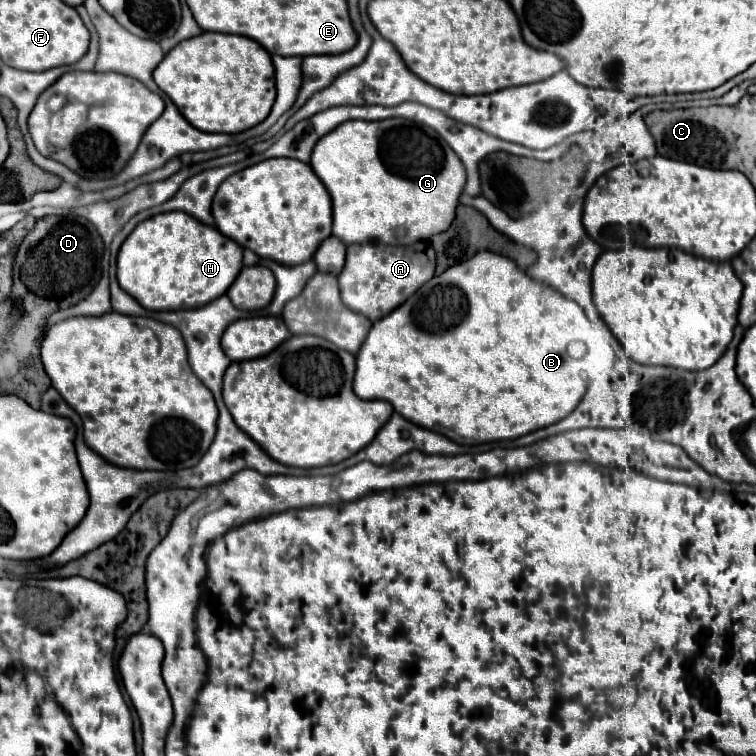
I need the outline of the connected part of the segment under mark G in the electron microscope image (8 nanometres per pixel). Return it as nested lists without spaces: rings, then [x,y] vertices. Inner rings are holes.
[[[408,119],[348,121],[316,143],[310,165],[332,197],[332,235],[348,245],[368,241],[412,245],[416,241],[428,241],[436,233],[444,233],[454,221],[458,197],[466,185],[466,169],[452,147],[434,129]]]

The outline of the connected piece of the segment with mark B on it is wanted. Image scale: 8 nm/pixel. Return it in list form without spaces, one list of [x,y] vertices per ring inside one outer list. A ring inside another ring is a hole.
[[[480,251],[472,259],[446,269],[438,277],[432,277],[404,305],[400,305],[388,317],[382,317],[380,321],[376,321],[372,325],[364,345],[360,347],[360,351],[356,355],[354,393],[364,401],[372,401],[372,399],[388,401],[406,421],[410,421],[418,427],[424,427],[428,431],[432,429],[434,433],[440,433],[460,445],[478,445],[478,443],[490,443],[490,441],[502,441],[502,439],[516,439],[530,431],[552,425],[552,423],[564,419],[568,413],[572,413],[572,409],[580,403],[580,399],[584,397],[586,387],[588,387],[584,362],[593,362],[592,368],[596,370],[598,357],[594,357],[594,353],[596,353],[594,349],[596,349],[594,347],[594,327],[592,327],[592,321],[586,317],[582,305],[576,305],[572,299],[556,293],[548,285],[534,281],[512,259],[492,253],[492,251]]]

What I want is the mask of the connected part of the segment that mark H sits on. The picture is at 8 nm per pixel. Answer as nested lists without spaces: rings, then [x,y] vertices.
[[[184,211],[160,213],[142,221],[122,243],[118,253],[118,283],[120,287],[132,295],[144,309],[154,311],[172,311],[172,309],[194,309],[200,305],[208,305],[216,297],[224,295],[228,287],[234,283],[242,269],[242,247],[224,237],[216,227],[204,225],[190,217]]]

